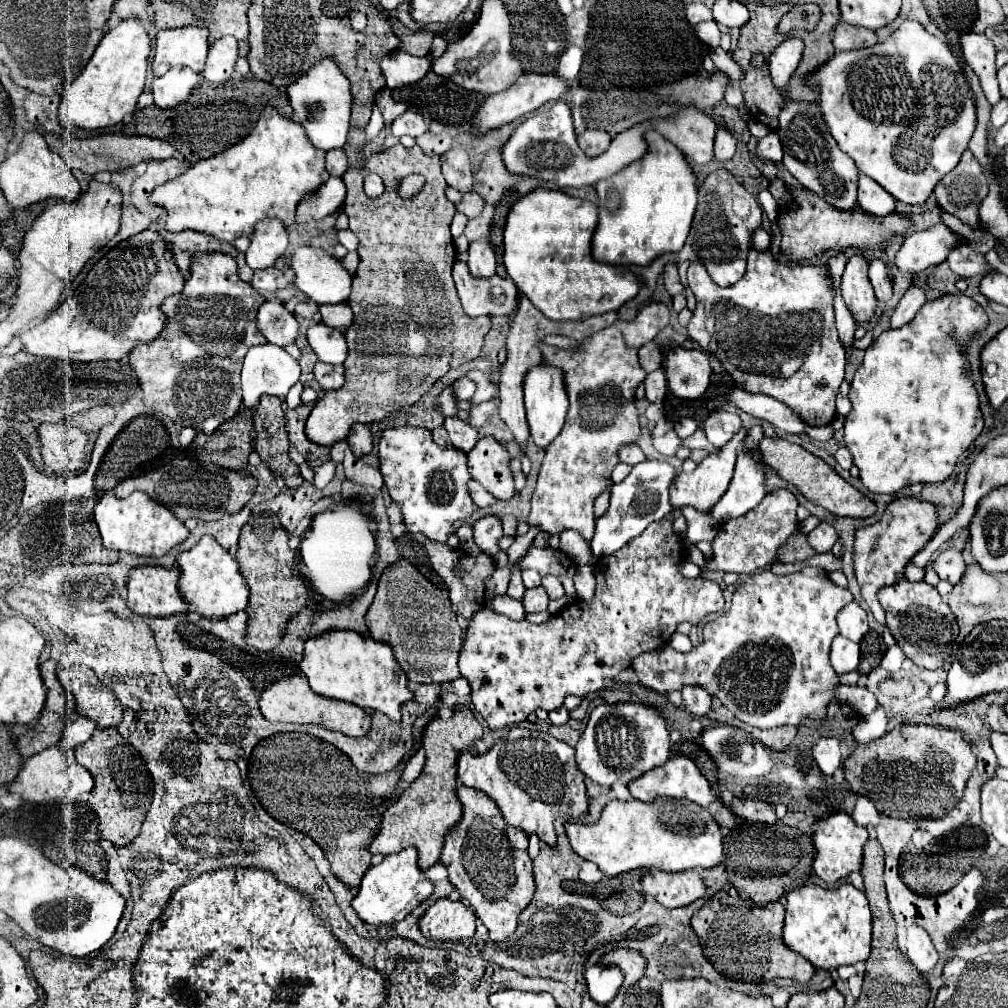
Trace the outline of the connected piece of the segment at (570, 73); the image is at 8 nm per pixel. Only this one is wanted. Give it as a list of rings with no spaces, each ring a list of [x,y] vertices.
[[[571,46],[569,50],[565,50],[559,58],[559,66],[557,66],[557,78],[565,78],[567,82],[573,82],[579,74],[583,62],[583,50],[577,46]]]

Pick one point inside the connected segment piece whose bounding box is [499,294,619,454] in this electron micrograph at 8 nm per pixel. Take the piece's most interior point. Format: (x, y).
(529, 326)

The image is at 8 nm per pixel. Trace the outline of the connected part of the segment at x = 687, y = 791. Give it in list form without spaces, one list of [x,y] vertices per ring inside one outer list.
[[[673,756],[673,758],[669,758],[665,762],[665,766],[643,774],[641,778],[637,778],[637,782],[633,780],[629,784],[629,790],[631,790],[633,798],[637,798],[641,802],[653,802],[659,796],[667,796],[667,798],[685,798],[685,800],[691,800],[691,802],[707,808],[711,802],[717,800],[717,796],[713,794],[711,784],[707,782],[707,778],[701,774],[701,770],[687,756]]]

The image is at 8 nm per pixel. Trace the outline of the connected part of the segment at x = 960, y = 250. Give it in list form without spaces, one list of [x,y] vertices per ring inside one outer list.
[[[959,244],[957,248],[953,248],[947,256],[947,264],[955,274],[959,274],[963,278],[977,276],[977,274],[983,276],[991,270],[985,264],[985,258],[981,254],[977,254],[969,244]]]

